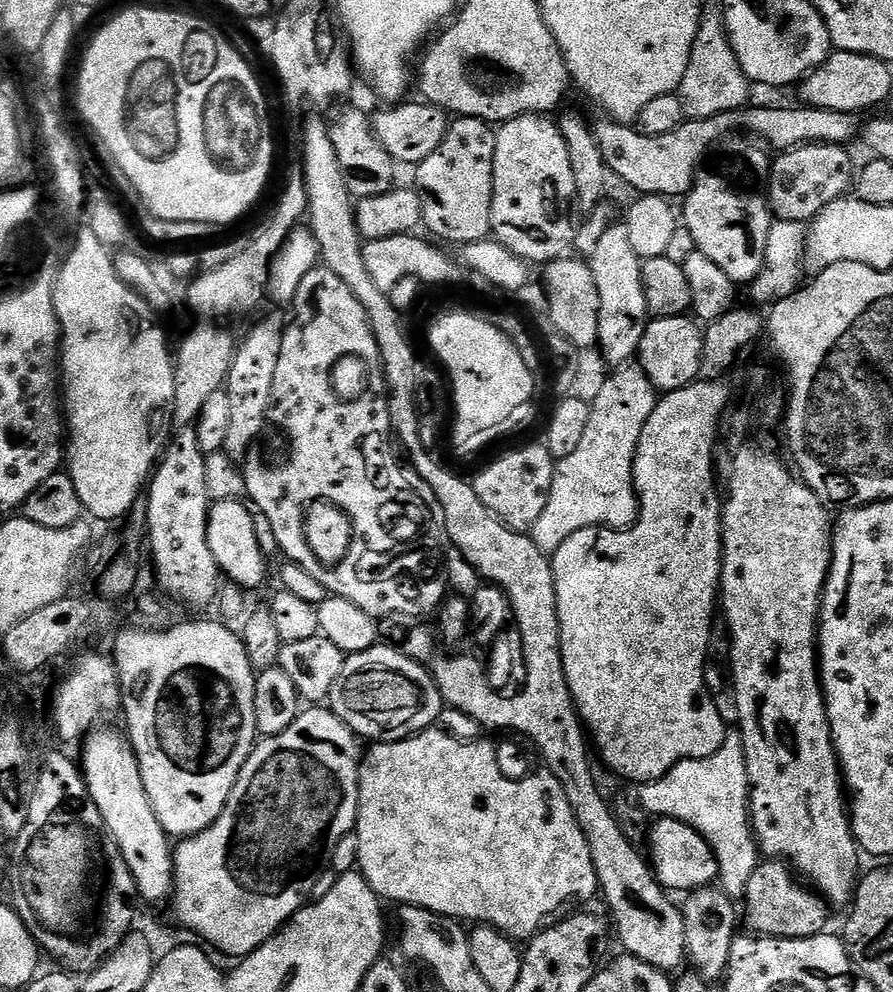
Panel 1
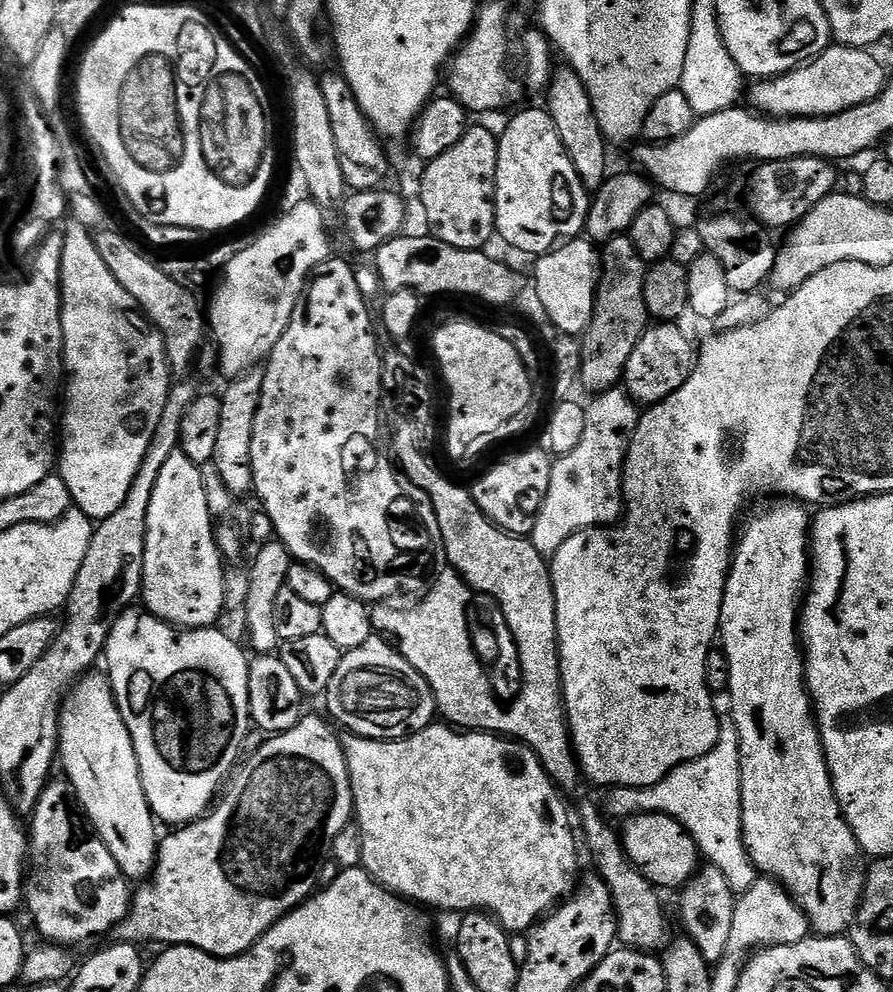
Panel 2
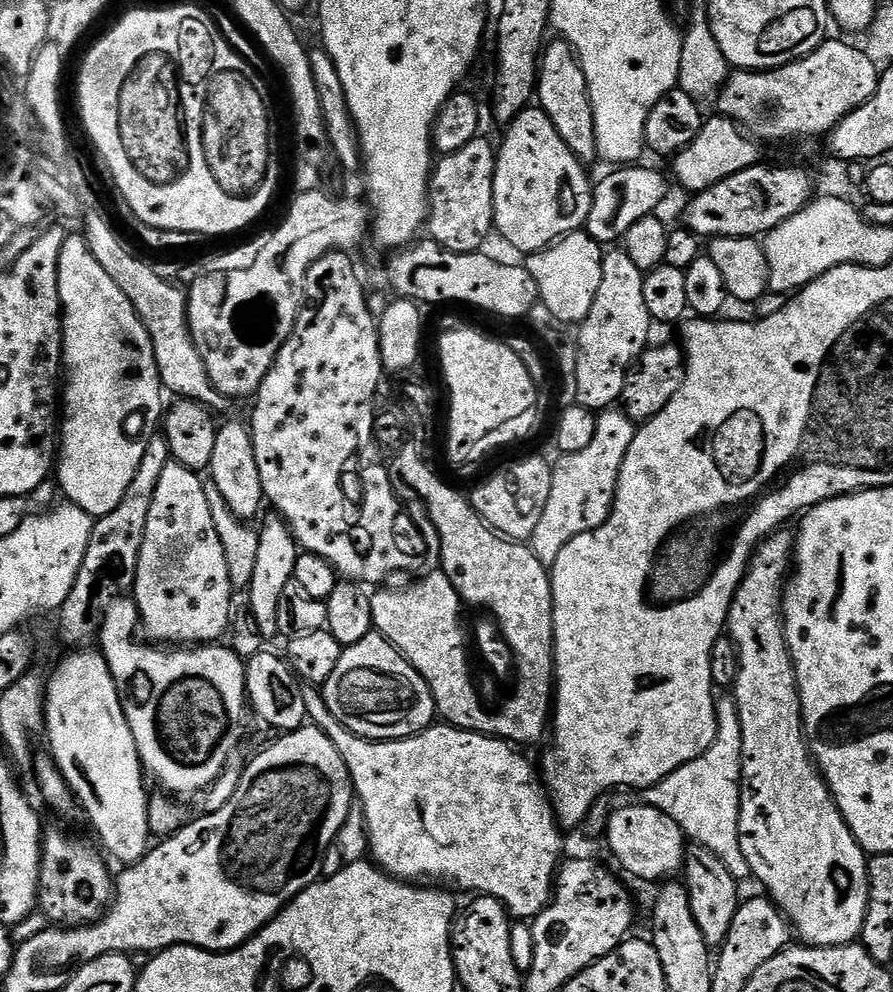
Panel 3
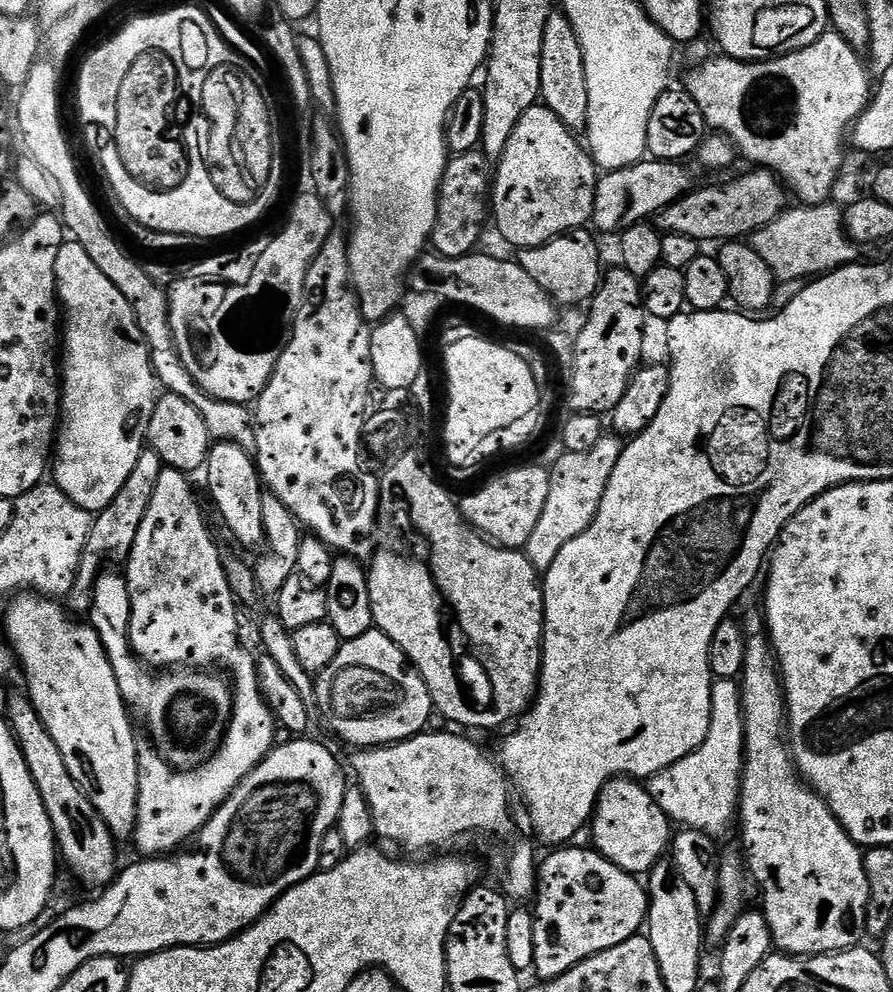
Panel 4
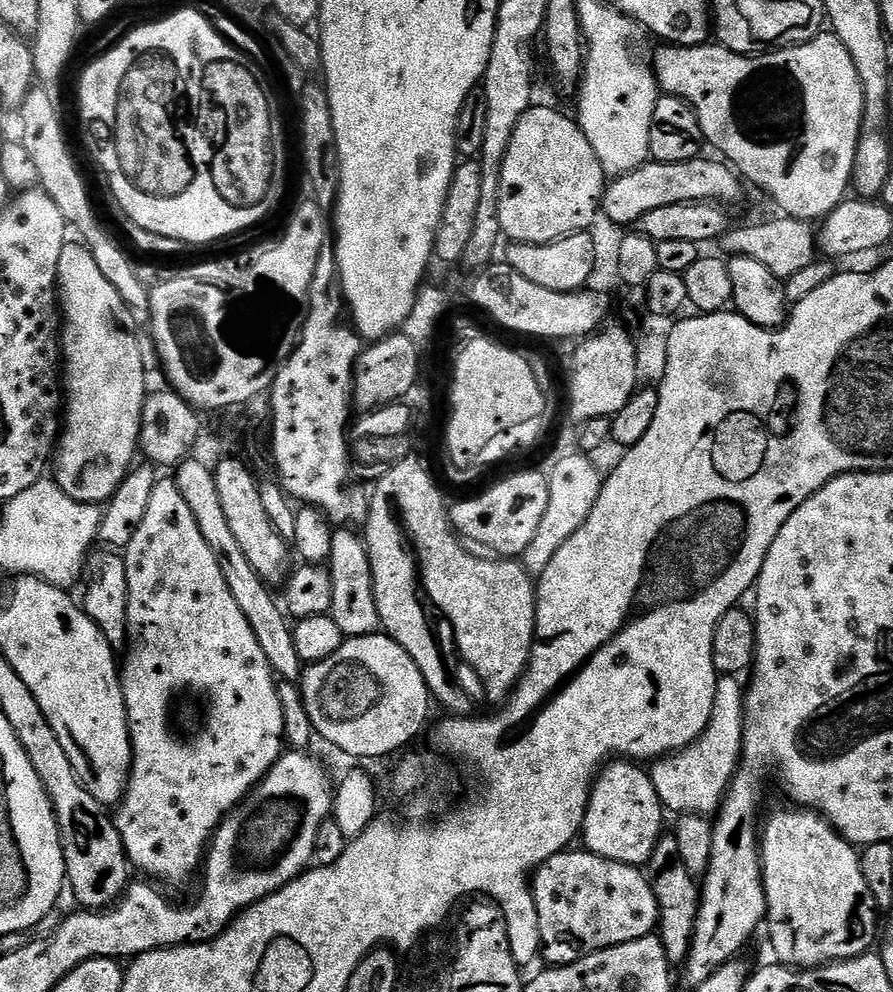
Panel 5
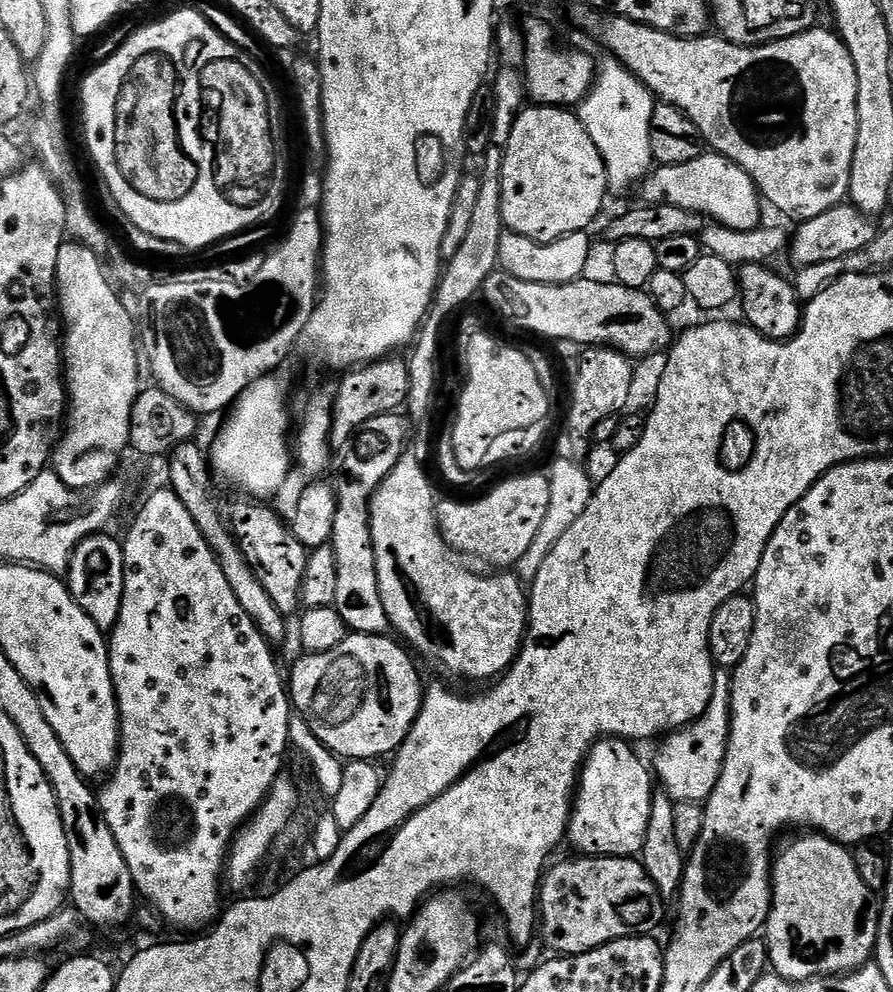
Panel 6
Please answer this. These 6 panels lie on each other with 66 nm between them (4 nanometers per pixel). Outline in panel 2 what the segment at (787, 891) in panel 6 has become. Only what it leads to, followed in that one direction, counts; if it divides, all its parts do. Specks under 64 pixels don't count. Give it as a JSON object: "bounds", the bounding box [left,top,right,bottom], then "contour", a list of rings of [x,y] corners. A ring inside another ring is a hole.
{"bounds":[719,502,866,936],"contour":[[[776,502],[773,508],[760,512],[748,524],[748,529],[739,533],[734,544],[732,568],[728,572],[726,590],[722,598],[722,614],[720,615],[719,643],[722,645],[724,657],[730,666],[730,686],[726,693],[732,699],[730,719],[736,723],[740,739],[740,789],[742,790],[742,830],[744,845],[748,856],[752,859],[757,873],[771,878],[782,885],[792,896],[792,901],[808,916],[811,931],[816,936],[842,936],[851,929],[856,911],[860,909],[860,899],[864,893],[864,873],[866,856],[860,851],[860,844],[854,838],[850,826],[840,809],[838,798],[834,794],[832,775],[826,762],[826,754],[822,746],[820,728],[816,725],[816,714],[812,711],[812,698],[808,695],[808,682],[804,679],[804,654],[800,638],[800,613],[806,589],[810,583],[810,512],[800,502]]]}

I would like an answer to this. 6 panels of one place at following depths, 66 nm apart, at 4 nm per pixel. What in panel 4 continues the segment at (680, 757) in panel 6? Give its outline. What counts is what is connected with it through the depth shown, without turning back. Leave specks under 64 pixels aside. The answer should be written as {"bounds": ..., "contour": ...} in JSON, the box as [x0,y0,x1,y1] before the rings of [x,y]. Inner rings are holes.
{"bounds":[647,680,744,838],"contour":[[[716,680],[712,686],[712,717],[710,718],[710,734],[706,734],[706,742],[698,746],[686,758],[674,762],[666,770],[647,781],[648,793],[658,802],[658,806],[665,812],[673,825],[681,829],[693,828],[713,838],[720,835],[728,828],[728,823],[733,823],[738,812],[740,802],[740,781],[744,774],[744,701],[742,688],[736,680]]]}

